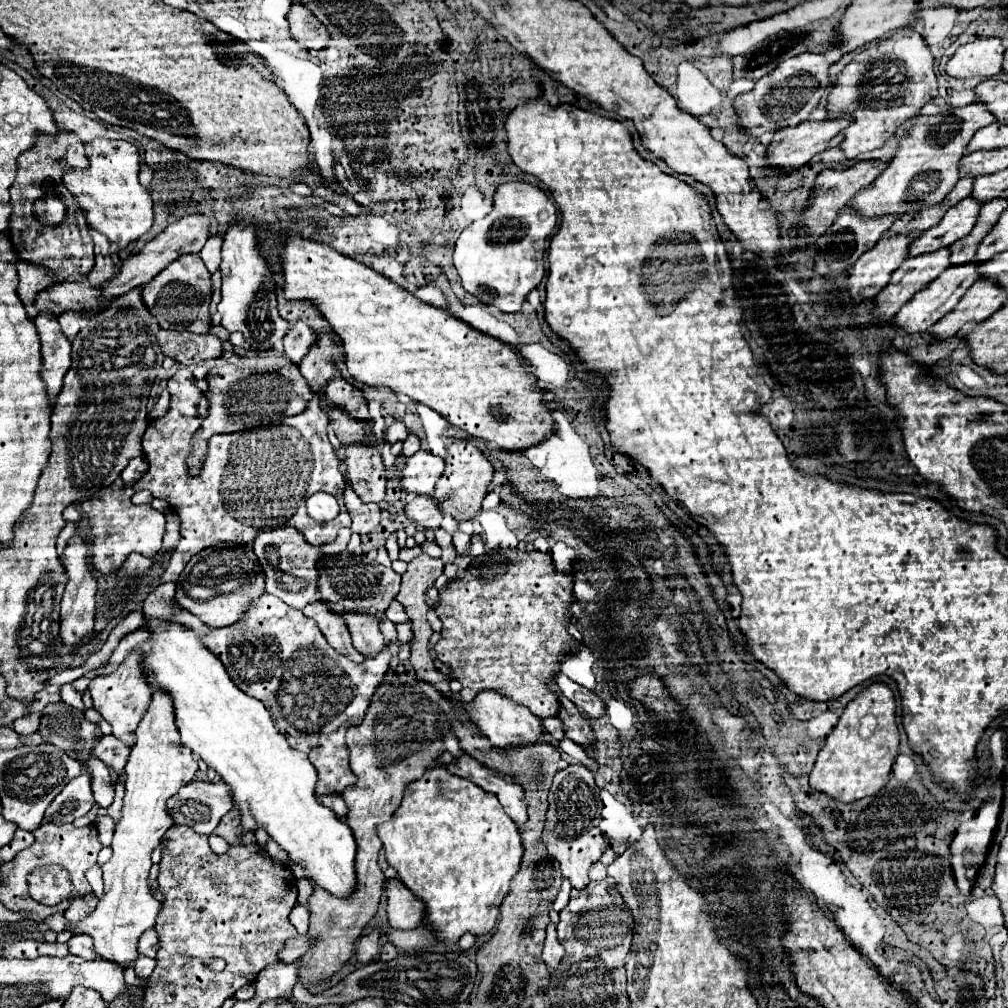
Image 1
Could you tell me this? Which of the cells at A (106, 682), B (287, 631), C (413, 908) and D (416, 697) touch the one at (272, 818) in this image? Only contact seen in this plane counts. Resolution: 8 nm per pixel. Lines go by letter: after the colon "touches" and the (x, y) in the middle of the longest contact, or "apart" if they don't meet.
A: touches (144, 677)
B: touches (267, 710)
C: apart
D: touches (354, 868)

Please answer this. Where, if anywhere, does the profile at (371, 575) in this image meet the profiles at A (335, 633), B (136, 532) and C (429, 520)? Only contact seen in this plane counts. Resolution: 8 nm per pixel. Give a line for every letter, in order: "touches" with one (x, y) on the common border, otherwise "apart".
A: touches (329, 609)
B: apart
C: apart

